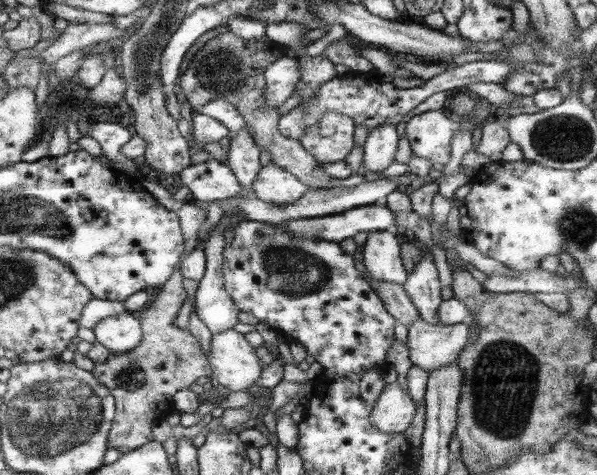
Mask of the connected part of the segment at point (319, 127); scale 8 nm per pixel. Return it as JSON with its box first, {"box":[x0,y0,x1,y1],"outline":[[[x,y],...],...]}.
{"box":[299,112,355,163],"outline":[[[326,112],[320,120],[306,128],[306,134],[299,144],[311,153],[320,163],[345,161],[354,149],[355,122],[338,112]]]}

